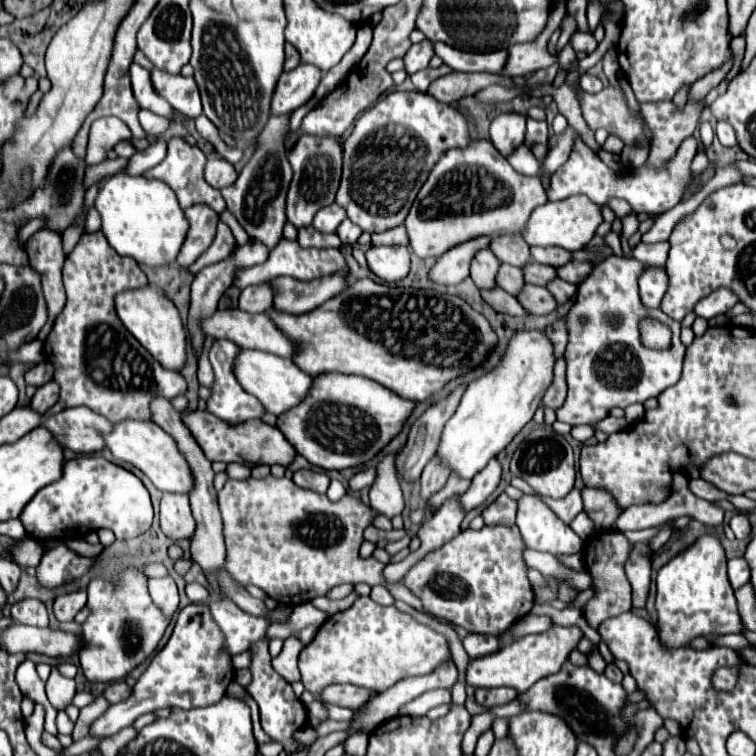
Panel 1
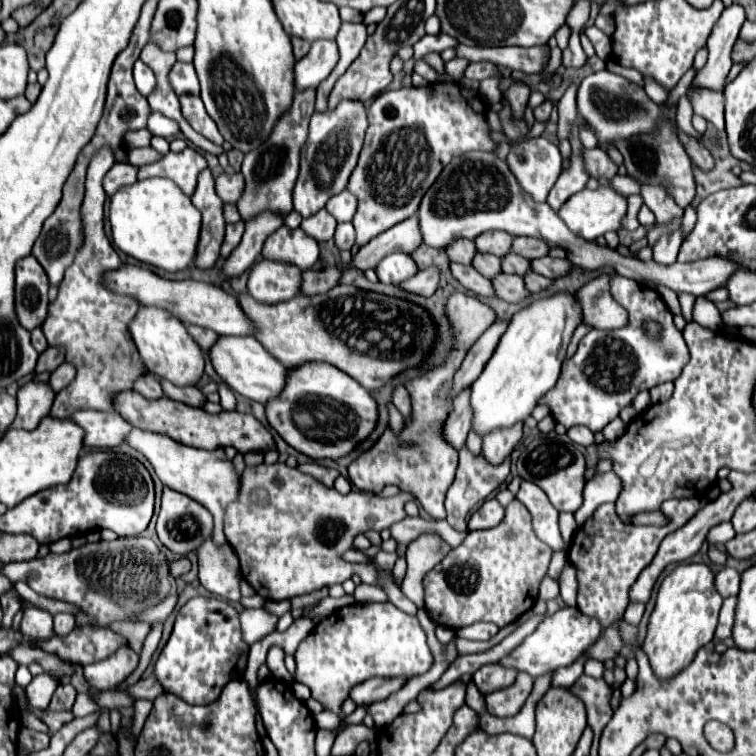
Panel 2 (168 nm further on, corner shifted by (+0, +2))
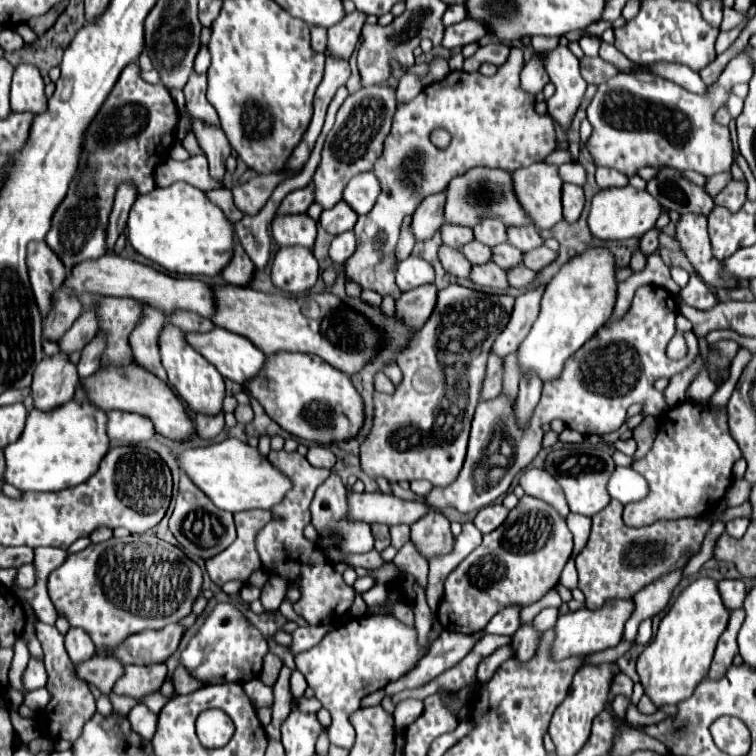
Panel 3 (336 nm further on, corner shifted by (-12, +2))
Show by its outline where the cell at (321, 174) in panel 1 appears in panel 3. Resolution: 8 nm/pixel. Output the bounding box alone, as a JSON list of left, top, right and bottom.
[312,85,396,209]

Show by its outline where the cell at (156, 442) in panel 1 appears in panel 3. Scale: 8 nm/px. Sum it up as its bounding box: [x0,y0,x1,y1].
[176,439,290,513]

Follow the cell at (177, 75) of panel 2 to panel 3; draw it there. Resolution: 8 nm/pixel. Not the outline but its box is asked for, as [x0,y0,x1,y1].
[194,47,210,75]

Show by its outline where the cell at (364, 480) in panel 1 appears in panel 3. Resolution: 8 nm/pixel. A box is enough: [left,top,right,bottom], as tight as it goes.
[360,285,514,487]

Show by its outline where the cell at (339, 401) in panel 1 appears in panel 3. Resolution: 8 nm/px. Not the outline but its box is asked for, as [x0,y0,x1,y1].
[244,353,364,445]

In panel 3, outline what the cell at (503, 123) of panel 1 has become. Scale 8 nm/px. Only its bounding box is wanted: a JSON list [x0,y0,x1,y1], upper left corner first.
[520,57,550,97]

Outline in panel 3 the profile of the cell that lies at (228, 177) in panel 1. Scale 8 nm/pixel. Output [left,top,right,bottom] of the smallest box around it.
[232,173,282,215]

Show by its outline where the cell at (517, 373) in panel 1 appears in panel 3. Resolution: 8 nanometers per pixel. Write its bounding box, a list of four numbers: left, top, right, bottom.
[516,249,616,383]

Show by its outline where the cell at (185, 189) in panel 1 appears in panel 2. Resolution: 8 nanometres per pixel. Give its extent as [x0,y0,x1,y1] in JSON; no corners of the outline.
[138,147,206,195]

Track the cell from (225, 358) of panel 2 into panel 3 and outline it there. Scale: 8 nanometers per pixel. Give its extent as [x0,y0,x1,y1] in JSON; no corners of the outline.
[188,327,266,385]

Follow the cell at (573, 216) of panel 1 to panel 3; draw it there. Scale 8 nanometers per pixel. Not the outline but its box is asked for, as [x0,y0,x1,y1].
[588,185,662,239]

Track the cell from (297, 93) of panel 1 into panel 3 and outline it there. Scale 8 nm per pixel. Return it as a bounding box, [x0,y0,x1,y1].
[326,11,366,59]

